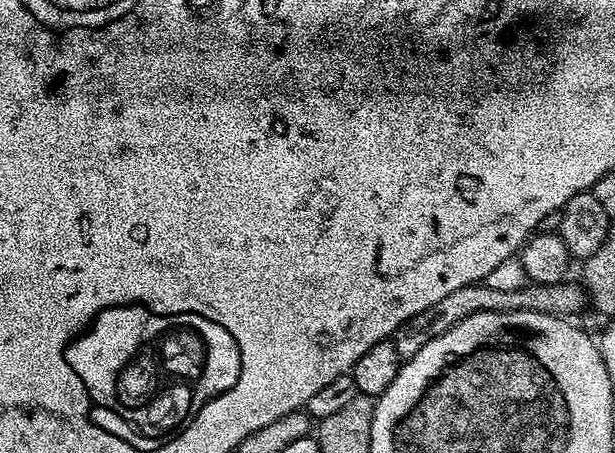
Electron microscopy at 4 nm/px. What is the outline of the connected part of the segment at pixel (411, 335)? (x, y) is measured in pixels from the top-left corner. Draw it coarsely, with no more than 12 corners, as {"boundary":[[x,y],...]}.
{"boundary":[[473,283],[411,316],[391,339],[402,361],[479,311],[573,316],[582,285]]}

